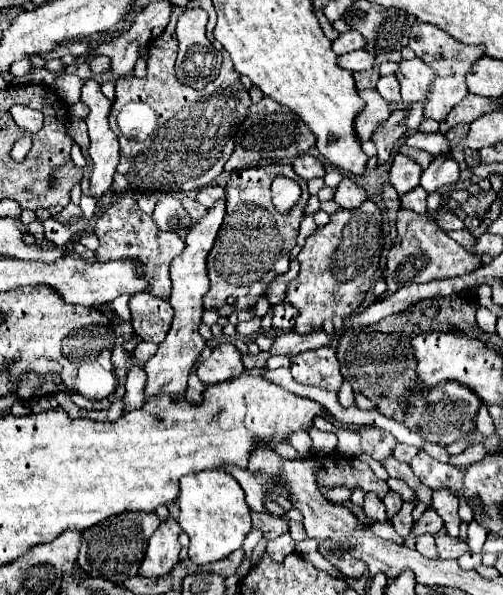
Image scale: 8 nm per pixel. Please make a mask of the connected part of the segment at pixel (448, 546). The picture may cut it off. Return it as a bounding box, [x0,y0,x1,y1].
[435,533,463,559]

